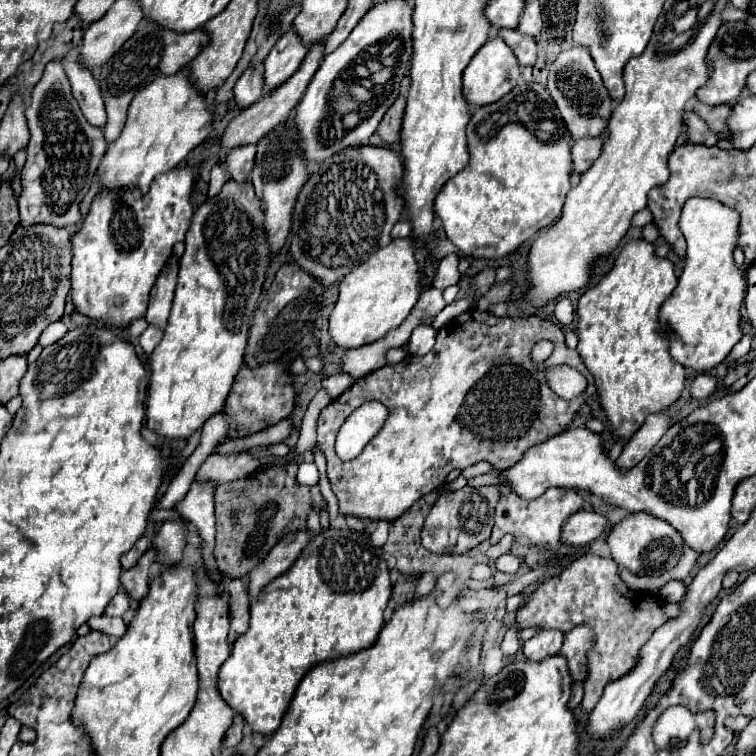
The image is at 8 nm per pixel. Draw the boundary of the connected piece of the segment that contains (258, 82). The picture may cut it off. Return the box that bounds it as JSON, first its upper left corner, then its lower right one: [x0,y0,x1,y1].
[233,64,263,108]

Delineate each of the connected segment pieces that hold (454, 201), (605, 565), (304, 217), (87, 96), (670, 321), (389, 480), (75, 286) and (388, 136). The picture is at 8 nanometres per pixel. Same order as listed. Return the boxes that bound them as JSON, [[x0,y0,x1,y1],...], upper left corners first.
[[435,82,573,258],[517,554,669,712],[289,148,403,286],[65,60,107,128],[659,198,745,372],[317,310,597,520],[71,164,195,328],[377,96,405,144]]

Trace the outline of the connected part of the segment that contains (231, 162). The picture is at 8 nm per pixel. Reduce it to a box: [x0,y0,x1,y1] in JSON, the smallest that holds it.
[227,144,257,182]

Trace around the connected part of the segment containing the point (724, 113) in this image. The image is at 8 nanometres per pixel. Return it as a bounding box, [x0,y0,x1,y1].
[695,102,731,132]

